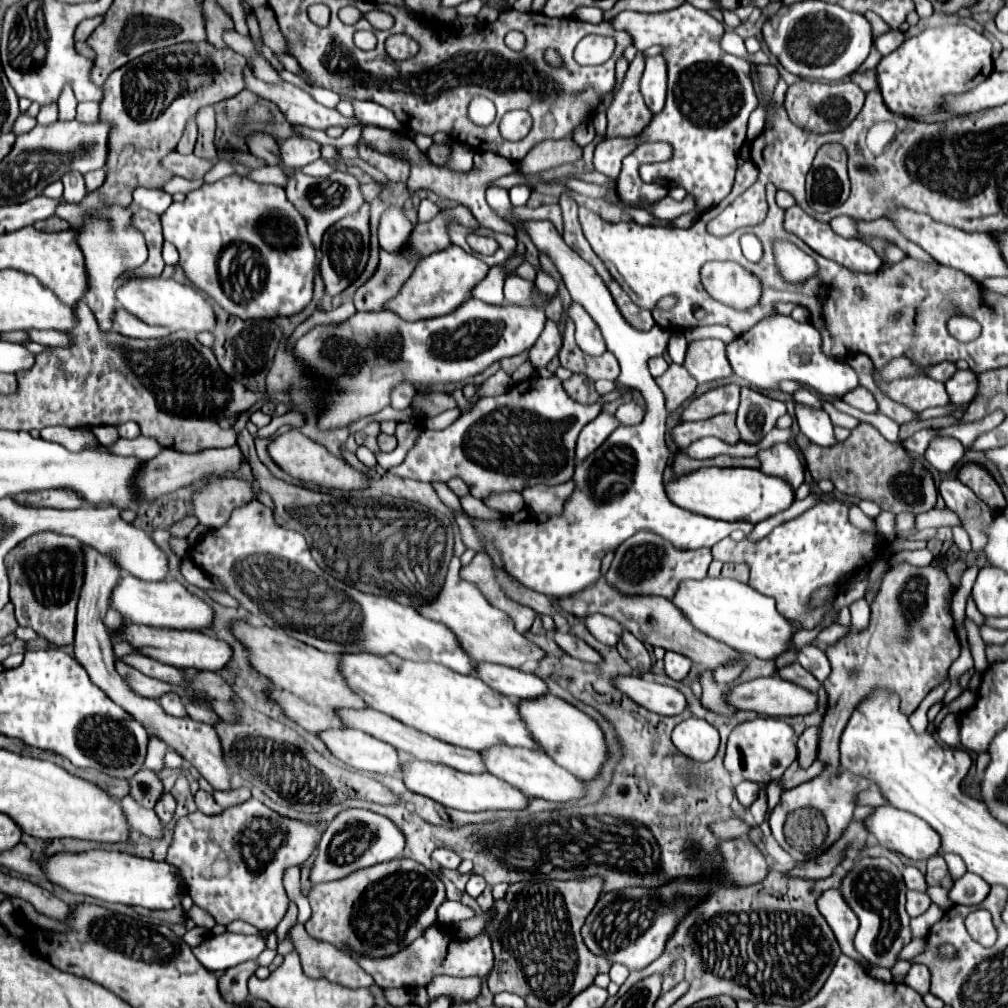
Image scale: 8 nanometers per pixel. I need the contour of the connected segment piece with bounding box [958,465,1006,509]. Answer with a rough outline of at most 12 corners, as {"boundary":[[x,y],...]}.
{"boundary":[[964,465],[958,479],[992,509],[1006,507],[998,483],[984,467]]}

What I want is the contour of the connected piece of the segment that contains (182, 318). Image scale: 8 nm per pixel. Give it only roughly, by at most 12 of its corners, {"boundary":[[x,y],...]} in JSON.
{"boundary":[[128,279],[118,303],[148,325],[214,331],[216,313],[194,287]]}

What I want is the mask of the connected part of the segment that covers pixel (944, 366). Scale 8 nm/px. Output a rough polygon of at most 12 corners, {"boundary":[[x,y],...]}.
{"boundary":[[952,361],[928,367],[928,375],[946,383],[958,371]]}

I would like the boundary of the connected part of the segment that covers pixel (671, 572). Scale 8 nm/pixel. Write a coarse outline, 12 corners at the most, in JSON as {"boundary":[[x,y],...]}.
{"boundary":[[652,531],[626,539],[604,575],[624,595],[672,597],[704,579],[710,549]]}

